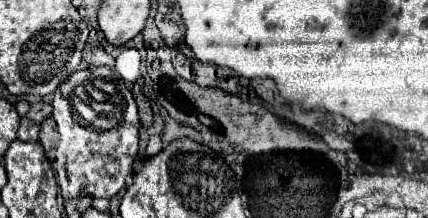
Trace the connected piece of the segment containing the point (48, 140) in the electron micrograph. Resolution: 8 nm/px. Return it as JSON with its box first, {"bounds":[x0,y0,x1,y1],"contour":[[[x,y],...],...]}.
{"bounds":[40,118,58,160],"contour":[[[48,118],[48,120],[44,120],[44,124],[40,124],[40,144],[42,144],[46,156],[50,160],[54,160],[54,152],[58,146],[58,130],[56,130],[54,118]]]}

